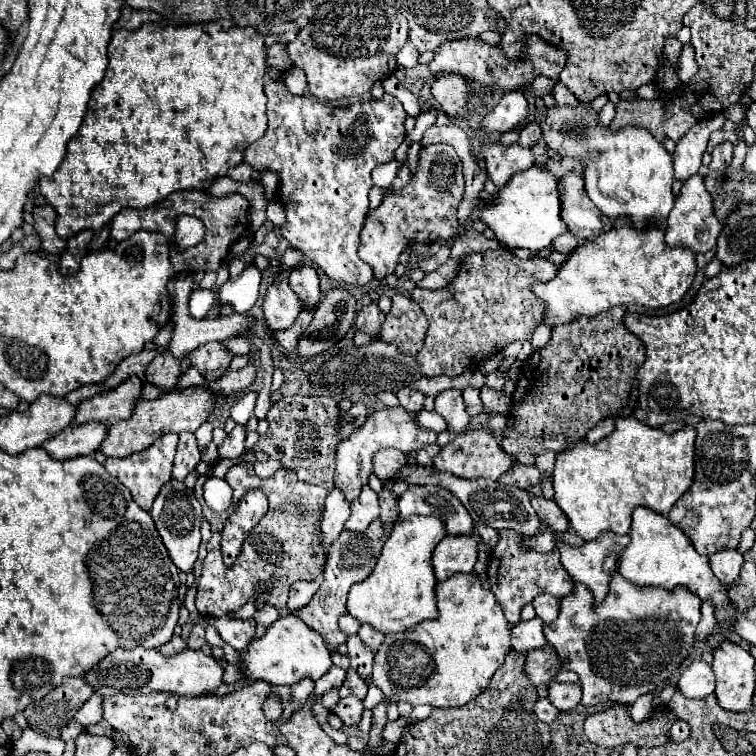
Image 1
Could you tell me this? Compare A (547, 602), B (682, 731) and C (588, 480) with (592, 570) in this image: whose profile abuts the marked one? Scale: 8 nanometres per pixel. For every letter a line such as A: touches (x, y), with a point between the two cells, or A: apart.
A: apart
B: apart
C: touches (606, 533)

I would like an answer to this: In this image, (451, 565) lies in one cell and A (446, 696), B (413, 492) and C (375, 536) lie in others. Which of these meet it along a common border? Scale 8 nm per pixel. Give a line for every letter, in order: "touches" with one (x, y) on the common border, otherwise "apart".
A: touches (454, 574)
B: touches (460, 534)
C: apart

